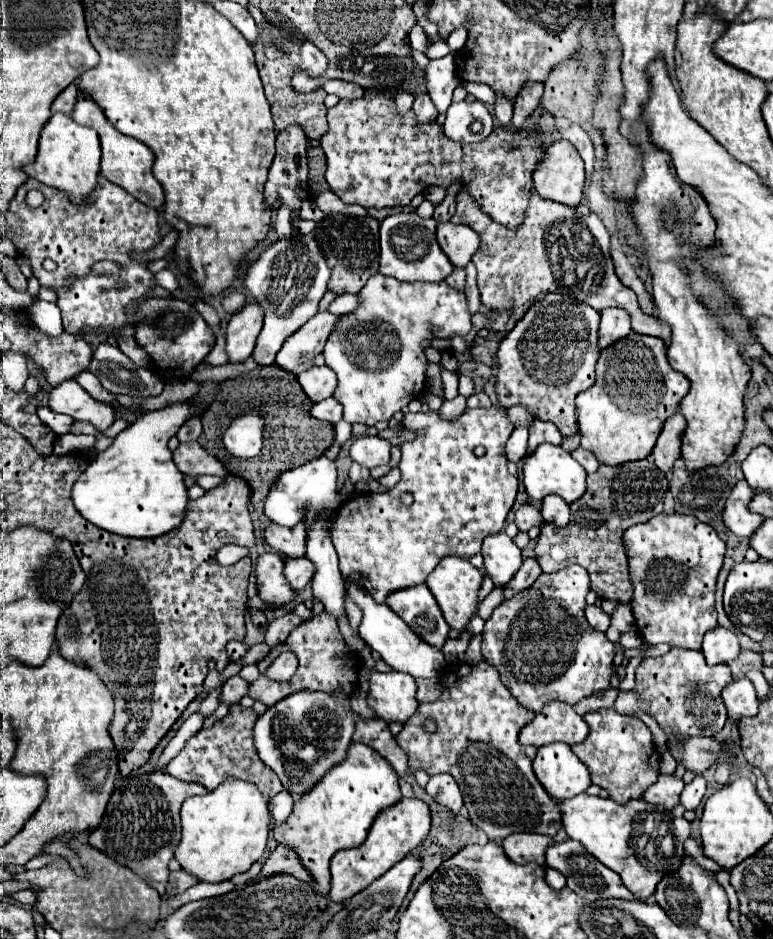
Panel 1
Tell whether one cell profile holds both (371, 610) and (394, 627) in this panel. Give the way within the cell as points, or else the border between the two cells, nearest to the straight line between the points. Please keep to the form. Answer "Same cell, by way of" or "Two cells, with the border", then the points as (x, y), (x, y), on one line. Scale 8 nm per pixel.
Same cell, by way of (389, 629)

